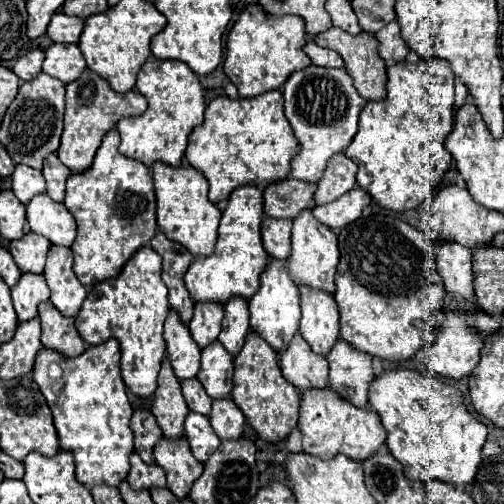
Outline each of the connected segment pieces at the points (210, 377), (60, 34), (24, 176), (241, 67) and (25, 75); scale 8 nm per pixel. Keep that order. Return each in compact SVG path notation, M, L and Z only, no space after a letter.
M219 340L201 350L201 368L197 378L211 398L227 398L231 394L231 376L233 356L223 348Z
M55 12L49 22L47 34L53 42L77 42L81 28L83 20L79 16L67 16L63 12Z
M17 164L13 174L11 174L11 180L13 180L13 192L15 196L27 204L27 200L31 200L31 196L39 194L45 190L45 180L43 180L43 174L41 170L35 170L35 168L29 168L25 164Z
M247 4L239 14L239 20L227 34L223 70L237 86L241 98L259 96L267 90L277 90L291 72L311 64L311 60L303 52L305 44L307 34L303 18L291 14L271 16L259 4Z
M29 50L25 56L21 56L15 66L13 72L25 82L25 80L33 80L39 72L41 72L41 64L43 64L43 50Z

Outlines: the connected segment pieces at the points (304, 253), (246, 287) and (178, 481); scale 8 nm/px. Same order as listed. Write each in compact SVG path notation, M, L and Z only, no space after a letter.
M305 208L299 212L299 216L293 220L293 234L291 234L291 256L287 264L291 264L291 276L295 284L307 284L319 290L335 292L333 276L339 262L339 248L337 248L337 236L331 228L323 226L311 212L311 208Z
M253 184L239 186L231 192L227 206L221 216L219 238L215 244L215 252L209 256L199 256L193 260L185 274L185 286L193 298L193 302L227 302L231 296L249 298L259 288L259 272L263 272L263 264L267 264L269 254L261 244L261 220L263 220L263 198L261 190Z
M161 436L161 440L153 448L153 454L155 454L157 464L163 466L167 474L169 490L175 496L185 498L191 490L191 484L203 472L203 464L195 460L187 444L187 436L179 436L179 438Z

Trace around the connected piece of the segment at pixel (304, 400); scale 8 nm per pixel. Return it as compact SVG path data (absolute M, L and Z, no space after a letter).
M329 386L307 388L301 392L297 426L303 434L303 450L323 460L335 456L337 452L353 460L365 460L385 444L385 428L381 426L379 414L371 408L357 408L349 404L349 400L339 396L339 392L335 392Z

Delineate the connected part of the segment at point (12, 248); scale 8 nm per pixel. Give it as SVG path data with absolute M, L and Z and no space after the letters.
M25 232L23 238L9 242L9 252L13 254L21 272L43 272L45 256L51 242L35 232Z

